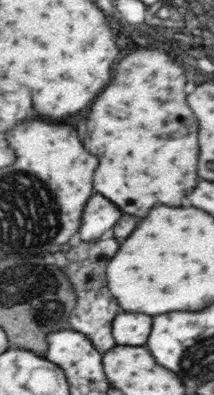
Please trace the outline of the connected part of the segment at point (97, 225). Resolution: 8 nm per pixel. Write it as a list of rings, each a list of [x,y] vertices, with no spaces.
[[[94,194],[94,200],[86,204],[86,212],[82,212],[82,232],[78,232],[82,242],[96,242],[100,236],[110,230],[120,218],[120,212],[112,202]]]

